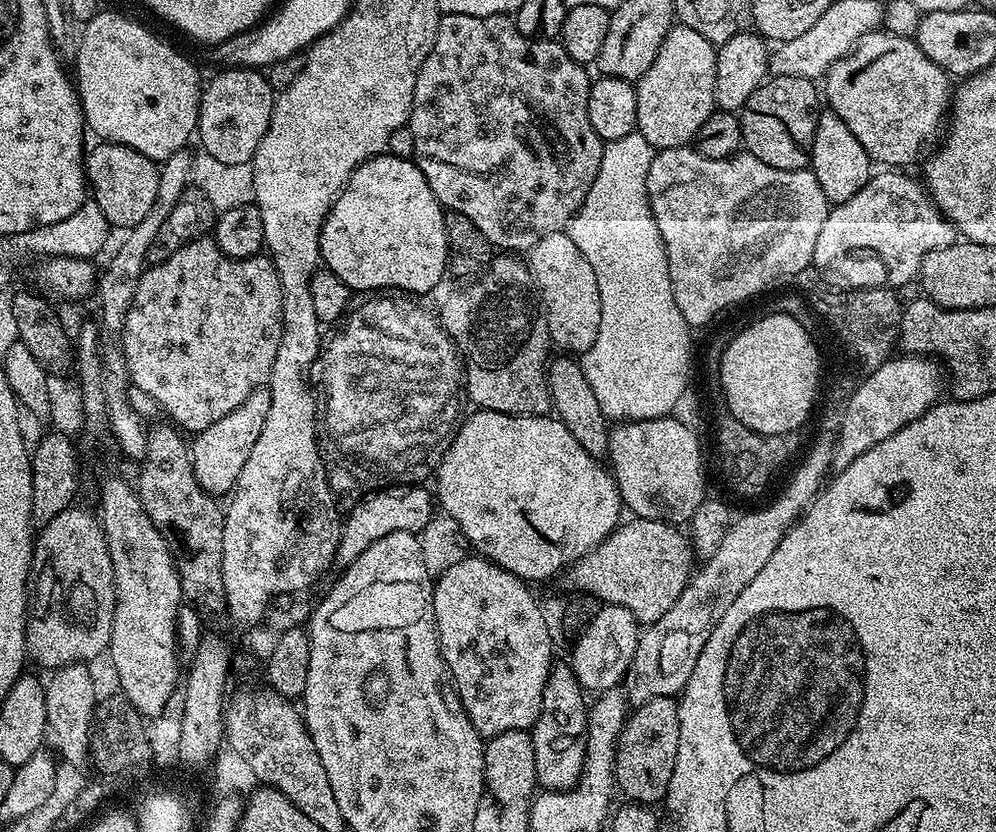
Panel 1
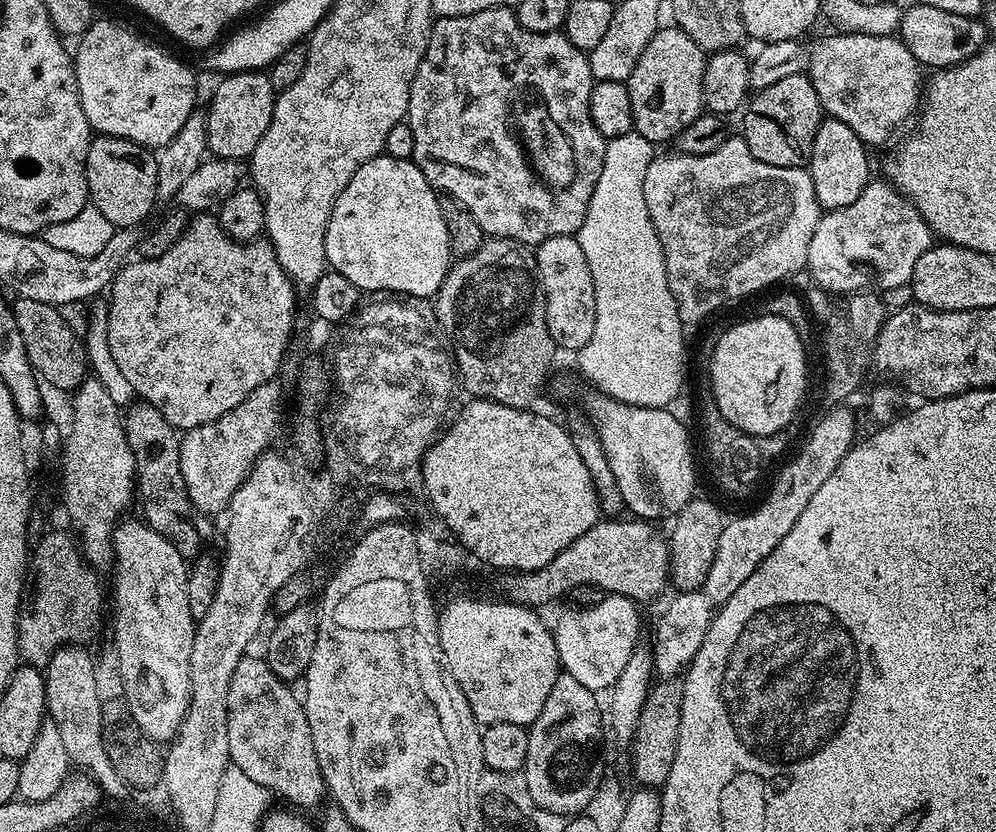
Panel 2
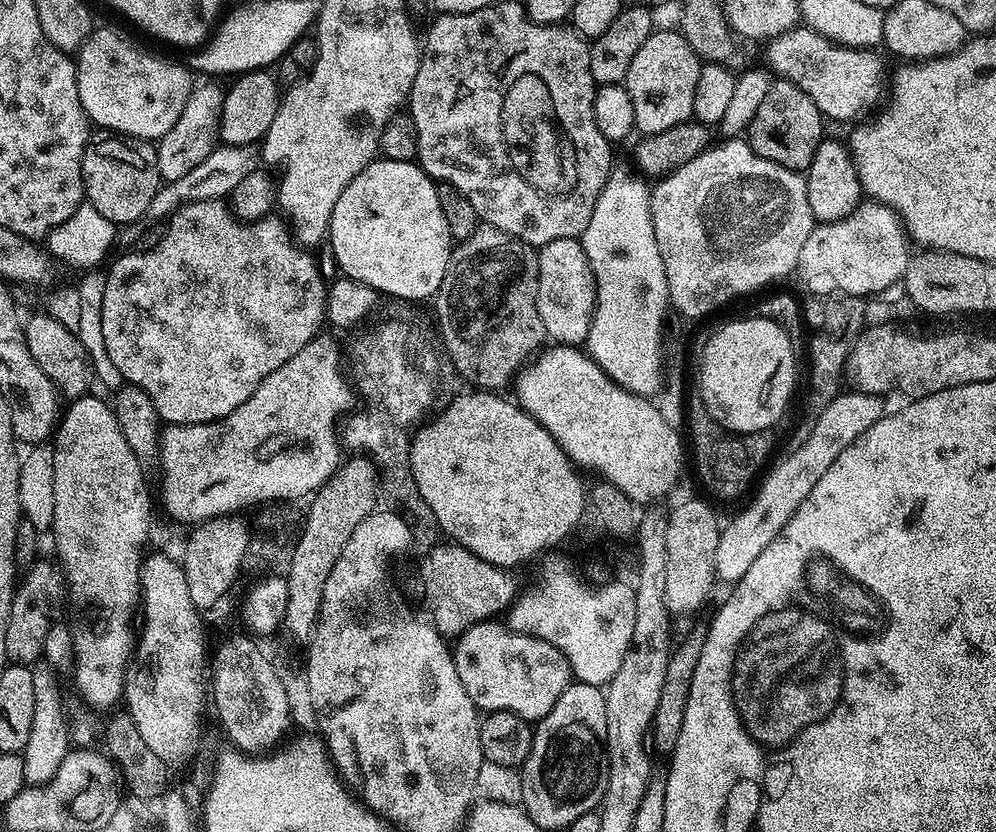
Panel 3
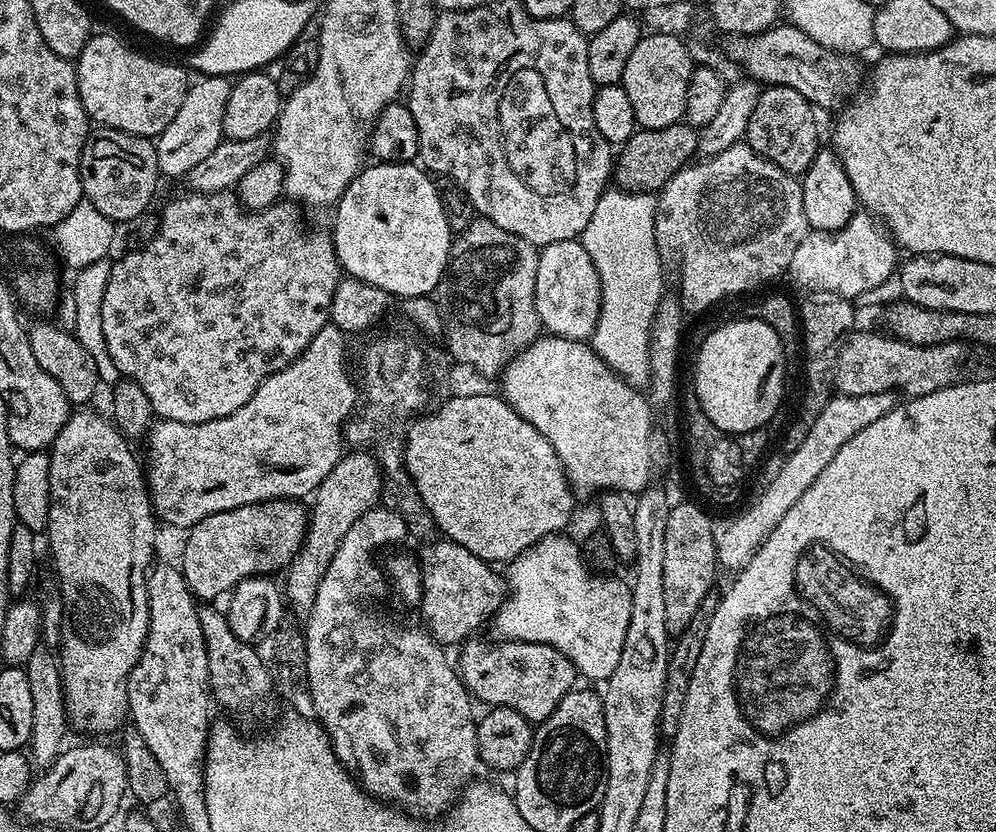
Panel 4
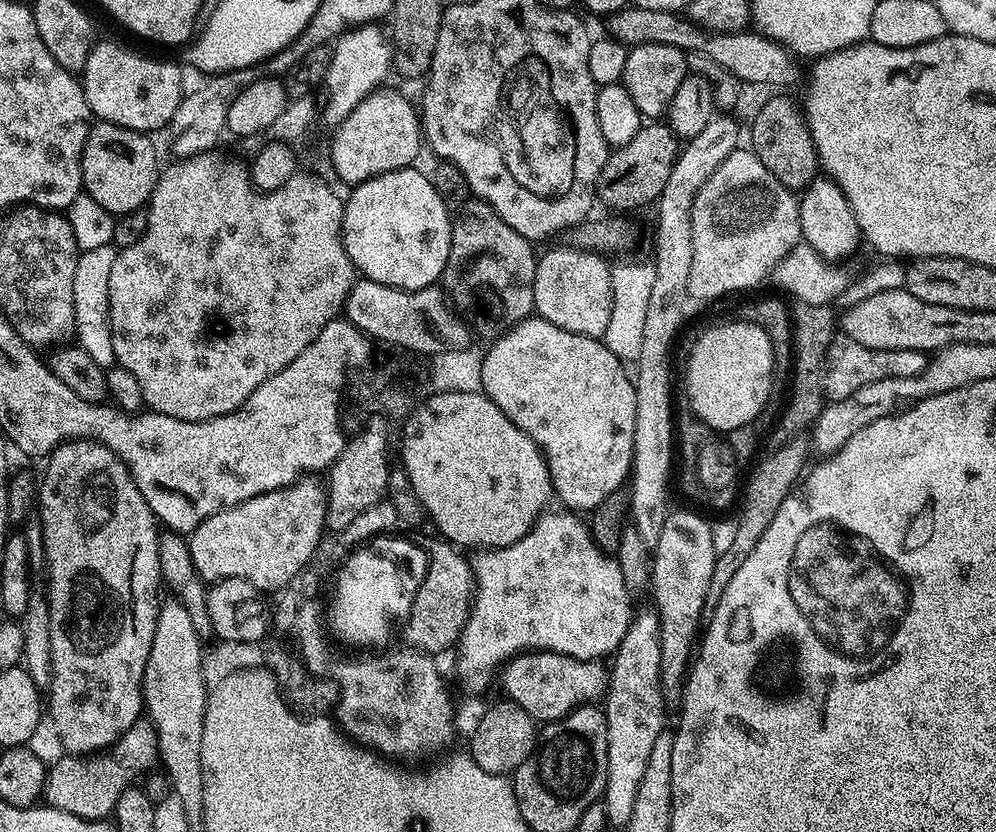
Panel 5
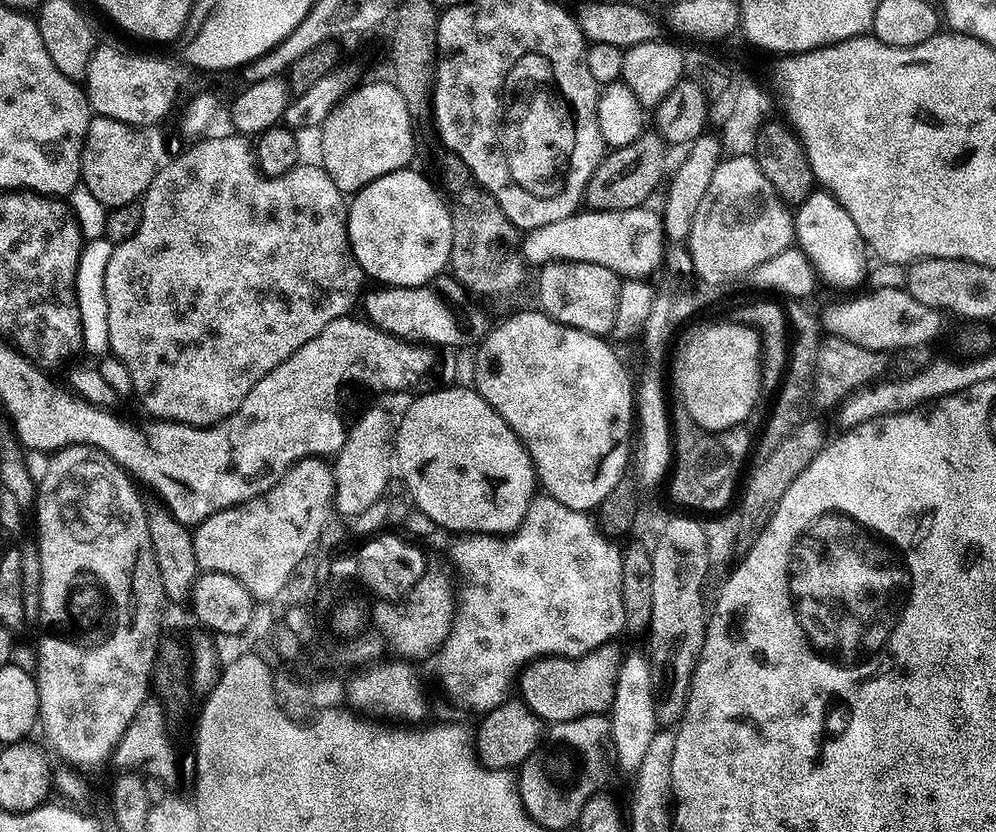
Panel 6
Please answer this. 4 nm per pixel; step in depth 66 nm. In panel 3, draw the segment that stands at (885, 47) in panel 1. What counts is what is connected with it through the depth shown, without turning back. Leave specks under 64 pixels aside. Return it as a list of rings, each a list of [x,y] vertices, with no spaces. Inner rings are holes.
[[[797,26],[786,34],[775,36],[767,41],[766,48],[776,63],[775,75],[806,90],[806,94],[814,98],[814,106],[818,106],[821,116],[829,121],[856,120],[879,102],[883,92],[885,95],[884,60],[879,51],[835,44],[807,26]]]

